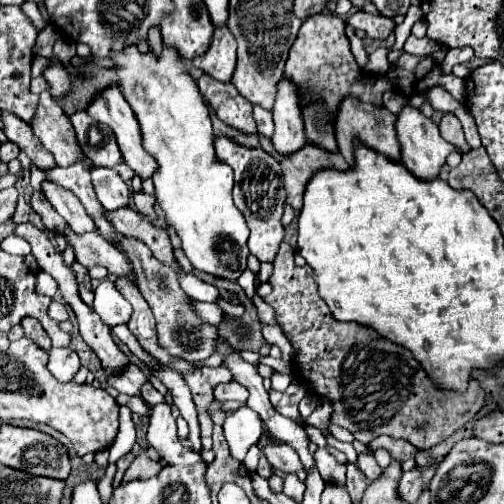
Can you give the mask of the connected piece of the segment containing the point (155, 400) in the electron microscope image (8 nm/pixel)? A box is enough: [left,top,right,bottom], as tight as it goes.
[142,382,166,406]

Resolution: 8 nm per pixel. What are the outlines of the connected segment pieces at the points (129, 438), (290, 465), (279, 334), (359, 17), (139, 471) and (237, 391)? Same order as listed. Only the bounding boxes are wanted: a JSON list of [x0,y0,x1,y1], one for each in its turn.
[[109,406,136,463],[262,444,304,474],[262,324,292,362],[346,12,396,40],[124,456,162,482],[214,380,250,404]]

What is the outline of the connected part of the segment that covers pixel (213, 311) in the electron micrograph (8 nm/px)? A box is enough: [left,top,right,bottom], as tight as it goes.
[192,302,224,326]

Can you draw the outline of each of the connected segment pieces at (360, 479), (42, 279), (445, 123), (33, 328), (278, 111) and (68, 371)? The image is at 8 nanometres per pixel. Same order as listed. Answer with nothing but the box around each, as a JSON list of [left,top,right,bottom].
[[346,464,366,500],[36,272,58,298],[440,114,470,154],[22,318,52,352],[272,78,304,156],[48,348,80,382]]

